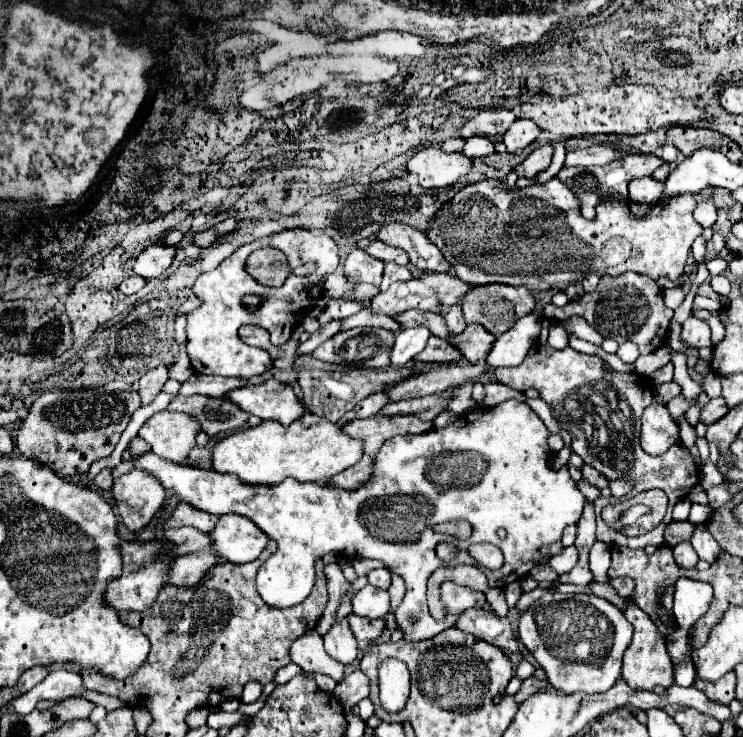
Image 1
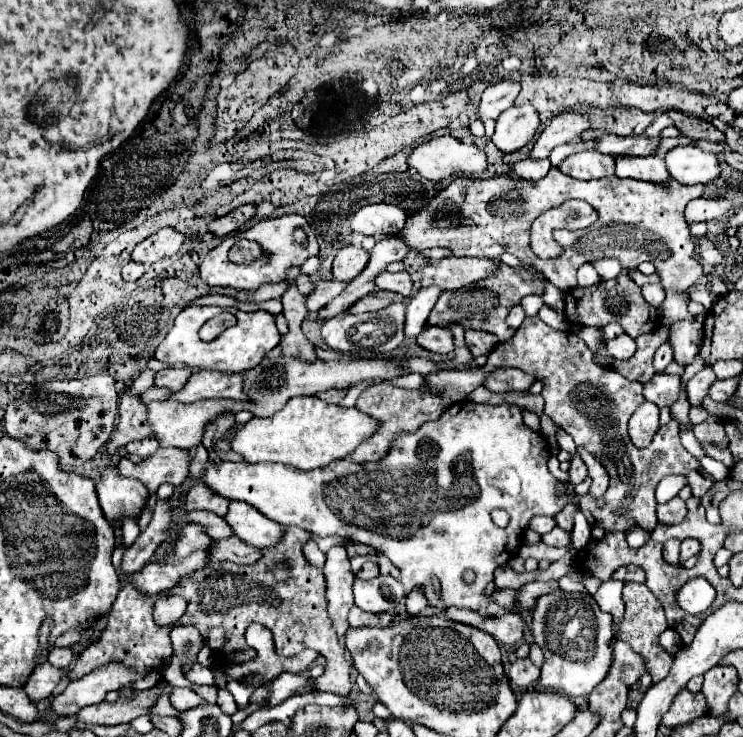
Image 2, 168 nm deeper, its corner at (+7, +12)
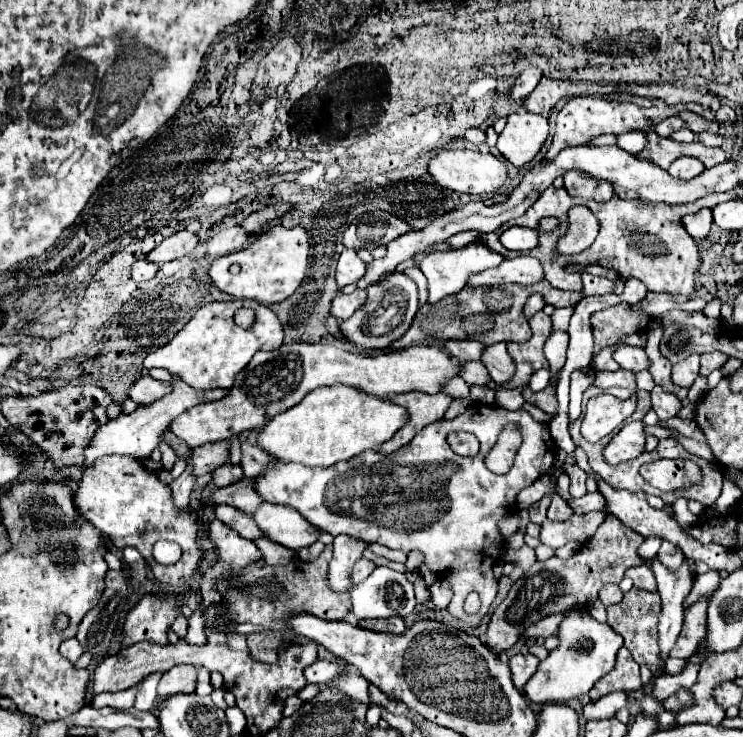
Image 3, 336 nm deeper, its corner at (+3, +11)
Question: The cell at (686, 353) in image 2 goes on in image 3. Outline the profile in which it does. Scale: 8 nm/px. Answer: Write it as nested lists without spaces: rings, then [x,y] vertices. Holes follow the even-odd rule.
[[[689,355],[687,359],[679,361],[677,365],[673,365],[673,383],[681,385],[681,387],[691,387],[691,383],[695,381],[695,377],[699,375],[699,357],[701,355]]]

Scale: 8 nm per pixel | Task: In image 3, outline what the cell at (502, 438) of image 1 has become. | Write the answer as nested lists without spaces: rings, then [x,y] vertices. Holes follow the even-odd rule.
[[[473,403],[463,415],[455,419],[443,419],[437,423],[427,425],[427,429],[419,431],[411,443],[407,443],[403,449],[397,449],[393,455],[381,455],[377,451],[365,451],[353,459],[341,461],[327,469],[309,469],[305,465],[287,465],[281,461],[269,461],[265,465],[265,471],[261,471],[253,479],[253,487],[263,497],[263,501],[273,505],[285,505],[299,511],[313,527],[337,535],[349,535],[357,537],[365,543],[379,543],[389,549],[399,551],[421,551],[423,553],[423,565],[433,571],[439,579],[449,581],[453,589],[447,610],[457,619],[465,621],[467,625],[475,627],[483,621],[483,617],[489,613],[489,607],[497,593],[497,579],[493,577],[493,565],[499,559],[503,551],[503,535],[499,531],[499,523],[511,513],[511,509],[517,509],[517,495],[521,489],[535,483],[543,473],[549,473],[555,463],[555,447],[553,439],[549,437],[549,427],[546,423],[537,423],[525,409],[519,411],[507,411],[493,405]],[[505,423],[517,423],[521,427],[523,443],[515,455],[515,463],[507,475],[495,475],[491,473],[483,459],[489,453],[489,449],[495,445],[499,431]],[[451,431],[469,431],[477,435],[481,443],[481,451],[475,457],[459,457],[453,453],[453,449],[447,443],[447,435]],[[477,591],[481,599],[481,609],[475,615],[465,613],[463,603],[465,597]]]

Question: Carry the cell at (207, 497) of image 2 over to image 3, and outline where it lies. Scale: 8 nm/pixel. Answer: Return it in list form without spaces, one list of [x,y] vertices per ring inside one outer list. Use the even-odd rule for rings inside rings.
[[[241,479],[233,485],[215,489],[211,495],[213,505],[231,505],[235,509],[239,509],[241,513],[255,513],[255,509],[263,503],[263,499],[255,497],[255,491],[251,489],[251,479]]]

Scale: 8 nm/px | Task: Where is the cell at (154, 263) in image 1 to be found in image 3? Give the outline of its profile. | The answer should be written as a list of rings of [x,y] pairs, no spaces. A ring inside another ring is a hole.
[[[177,231],[173,233],[171,237],[163,239],[153,251],[147,253],[147,261],[153,261],[153,263],[165,263],[165,261],[173,261],[173,259],[179,259],[187,253],[191,253],[197,245],[197,237],[189,231]]]

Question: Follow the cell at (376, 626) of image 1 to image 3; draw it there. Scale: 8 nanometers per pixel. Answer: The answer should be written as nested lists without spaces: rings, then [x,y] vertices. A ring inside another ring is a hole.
[[[389,617],[389,619],[361,619],[357,623],[363,629],[371,629],[371,631],[385,631],[385,633],[403,633],[405,631],[405,623],[401,617]]]

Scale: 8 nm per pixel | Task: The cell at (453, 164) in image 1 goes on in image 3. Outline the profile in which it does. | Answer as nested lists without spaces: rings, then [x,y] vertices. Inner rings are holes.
[[[441,149],[431,161],[429,161],[429,173],[433,175],[435,183],[459,191],[459,193],[473,193],[473,195],[491,195],[495,193],[507,177],[503,161],[499,161],[491,153],[481,153],[481,151],[471,151],[471,149]]]

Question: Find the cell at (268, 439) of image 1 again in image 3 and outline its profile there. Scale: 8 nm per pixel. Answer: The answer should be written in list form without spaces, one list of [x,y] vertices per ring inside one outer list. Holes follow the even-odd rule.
[[[347,385],[319,387],[289,411],[267,421],[257,435],[257,443],[263,451],[283,463],[331,467],[367,449],[377,449],[381,443],[391,439],[405,421],[407,411],[399,405],[391,405],[389,401],[359,393]]]

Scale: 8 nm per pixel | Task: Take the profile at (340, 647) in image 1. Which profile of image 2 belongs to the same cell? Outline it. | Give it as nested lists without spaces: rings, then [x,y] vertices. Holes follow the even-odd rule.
[[[333,546],[327,552],[327,562],[323,566],[325,584],[327,584],[327,608],[333,620],[333,628],[339,638],[345,636],[349,624],[347,614],[353,606],[353,572],[345,546]]]

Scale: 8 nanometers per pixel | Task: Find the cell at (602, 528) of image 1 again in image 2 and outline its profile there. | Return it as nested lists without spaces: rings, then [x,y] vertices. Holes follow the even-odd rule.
[[[527,316],[523,320],[523,324],[519,326],[519,330],[515,332],[515,336],[511,340],[501,342],[491,354],[489,354],[489,362],[483,368],[473,368],[473,370],[439,370],[435,374],[427,376],[427,384],[431,386],[431,390],[443,398],[449,398],[451,402],[459,402],[465,400],[469,396],[471,390],[475,390],[477,386],[485,384],[485,376],[489,376],[495,368],[519,368],[527,374],[533,374],[535,378],[539,378],[543,382],[543,398],[545,398],[545,406],[553,406],[553,414],[547,414],[557,426],[561,426],[567,434],[573,436],[577,446],[583,446],[587,452],[591,452],[607,470],[609,474],[609,488],[605,492],[605,496],[599,502],[579,502],[581,512],[585,514],[587,522],[591,526],[601,526],[605,530],[631,530],[633,526],[645,528],[645,530],[653,530],[657,526],[657,516],[655,516],[655,488],[661,482],[661,478],[665,478],[667,474],[681,474],[687,478],[687,484],[691,486],[691,494],[701,498],[703,492],[707,492],[711,488],[711,484],[715,484],[715,480],[701,470],[701,464],[695,456],[691,456],[679,440],[679,424],[671,419],[665,426],[661,426],[657,430],[657,438],[653,438],[653,442],[647,448],[635,448],[627,436],[627,422],[633,414],[633,398],[641,398],[643,400],[643,386],[639,382],[631,382],[625,376],[621,376],[619,372],[615,372],[613,368],[605,370],[601,366],[597,366],[591,358],[589,348],[585,346],[585,342],[575,336],[573,332],[557,332],[553,328],[549,328],[547,324],[541,322],[539,316]],[[571,340],[571,346],[569,346]],[[623,508],[623,514],[619,516],[617,510]]]

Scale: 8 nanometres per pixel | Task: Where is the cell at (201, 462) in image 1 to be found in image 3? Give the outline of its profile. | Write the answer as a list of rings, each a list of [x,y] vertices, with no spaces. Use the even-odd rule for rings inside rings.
[[[241,443],[241,467],[245,471],[245,477],[255,477],[255,473],[263,469],[267,461],[271,461],[271,457],[267,457],[267,453],[263,453],[257,445]]]

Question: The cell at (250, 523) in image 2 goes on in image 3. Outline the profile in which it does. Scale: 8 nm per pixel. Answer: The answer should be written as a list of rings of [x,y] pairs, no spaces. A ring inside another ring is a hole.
[[[263,503],[255,511],[253,519],[267,539],[293,551],[315,543],[319,537],[319,529],[315,531],[313,525],[307,525],[295,509],[279,509],[279,505]]]

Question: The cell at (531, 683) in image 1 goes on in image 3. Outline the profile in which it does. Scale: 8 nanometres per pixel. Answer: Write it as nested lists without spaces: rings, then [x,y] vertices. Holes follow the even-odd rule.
[[[531,653],[527,655],[515,655],[511,657],[509,661],[509,667],[511,667],[511,675],[513,675],[513,683],[517,689],[523,689],[525,683],[535,675],[537,671],[537,665],[539,665],[539,659]]]

